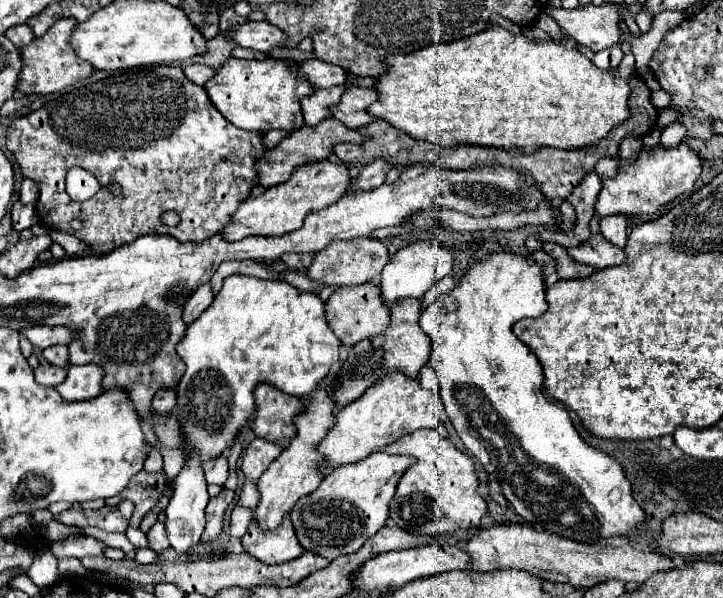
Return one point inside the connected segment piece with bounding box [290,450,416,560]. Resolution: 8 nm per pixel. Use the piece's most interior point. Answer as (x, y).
(351, 504)

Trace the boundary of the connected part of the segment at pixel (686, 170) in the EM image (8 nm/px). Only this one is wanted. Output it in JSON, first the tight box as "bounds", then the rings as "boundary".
{"bounds":[594,144,702,216],"boundary":[[[680,144],[670,150],[662,150],[660,146],[654,152],[640,152],[638,160],[634,164],[622,166],[618,170],[616,178],[602,178],[602,190],[598,194],[594,216],[634,216],[634,214],[654,214],[680,194],[694,188],[694,182],[698,180],[702,168],[700,158],[686,146]]]}

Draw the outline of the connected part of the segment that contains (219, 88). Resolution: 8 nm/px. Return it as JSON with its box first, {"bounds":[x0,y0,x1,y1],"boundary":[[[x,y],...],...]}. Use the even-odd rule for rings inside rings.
{"bounds":[206,56,314,132],"boundary":[[[266,56],[264,60],[240,60],[240,58],[230,58],[220,72],[212,78],[212,82],[206,82],[206,92],[214,106],[222,112],[226,120],[230,120],[234,126],[244,128],[244,130],[260,130],[268,132],[274,128],[294,132],[304,126],[302,110],[300,110],[300,96],[302,94],[312,94],[314,86],[298,72],[294,64],[288,64],[288,60],[282,58],[272,58]]]}

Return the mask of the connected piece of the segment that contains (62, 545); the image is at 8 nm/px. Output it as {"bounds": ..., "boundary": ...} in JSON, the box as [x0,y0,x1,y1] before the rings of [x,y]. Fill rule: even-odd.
{"bounds":[50,536,104,558],"boundary":[[[78,536],[78,538],[68,538],[64,542],[54,542],[50,546],[50,550],[54,552],[56,558],[68,558],[68,556],[84,558],[84,556],[102,554],[104,544],[96,538],[90,538],[90,536]]]}

